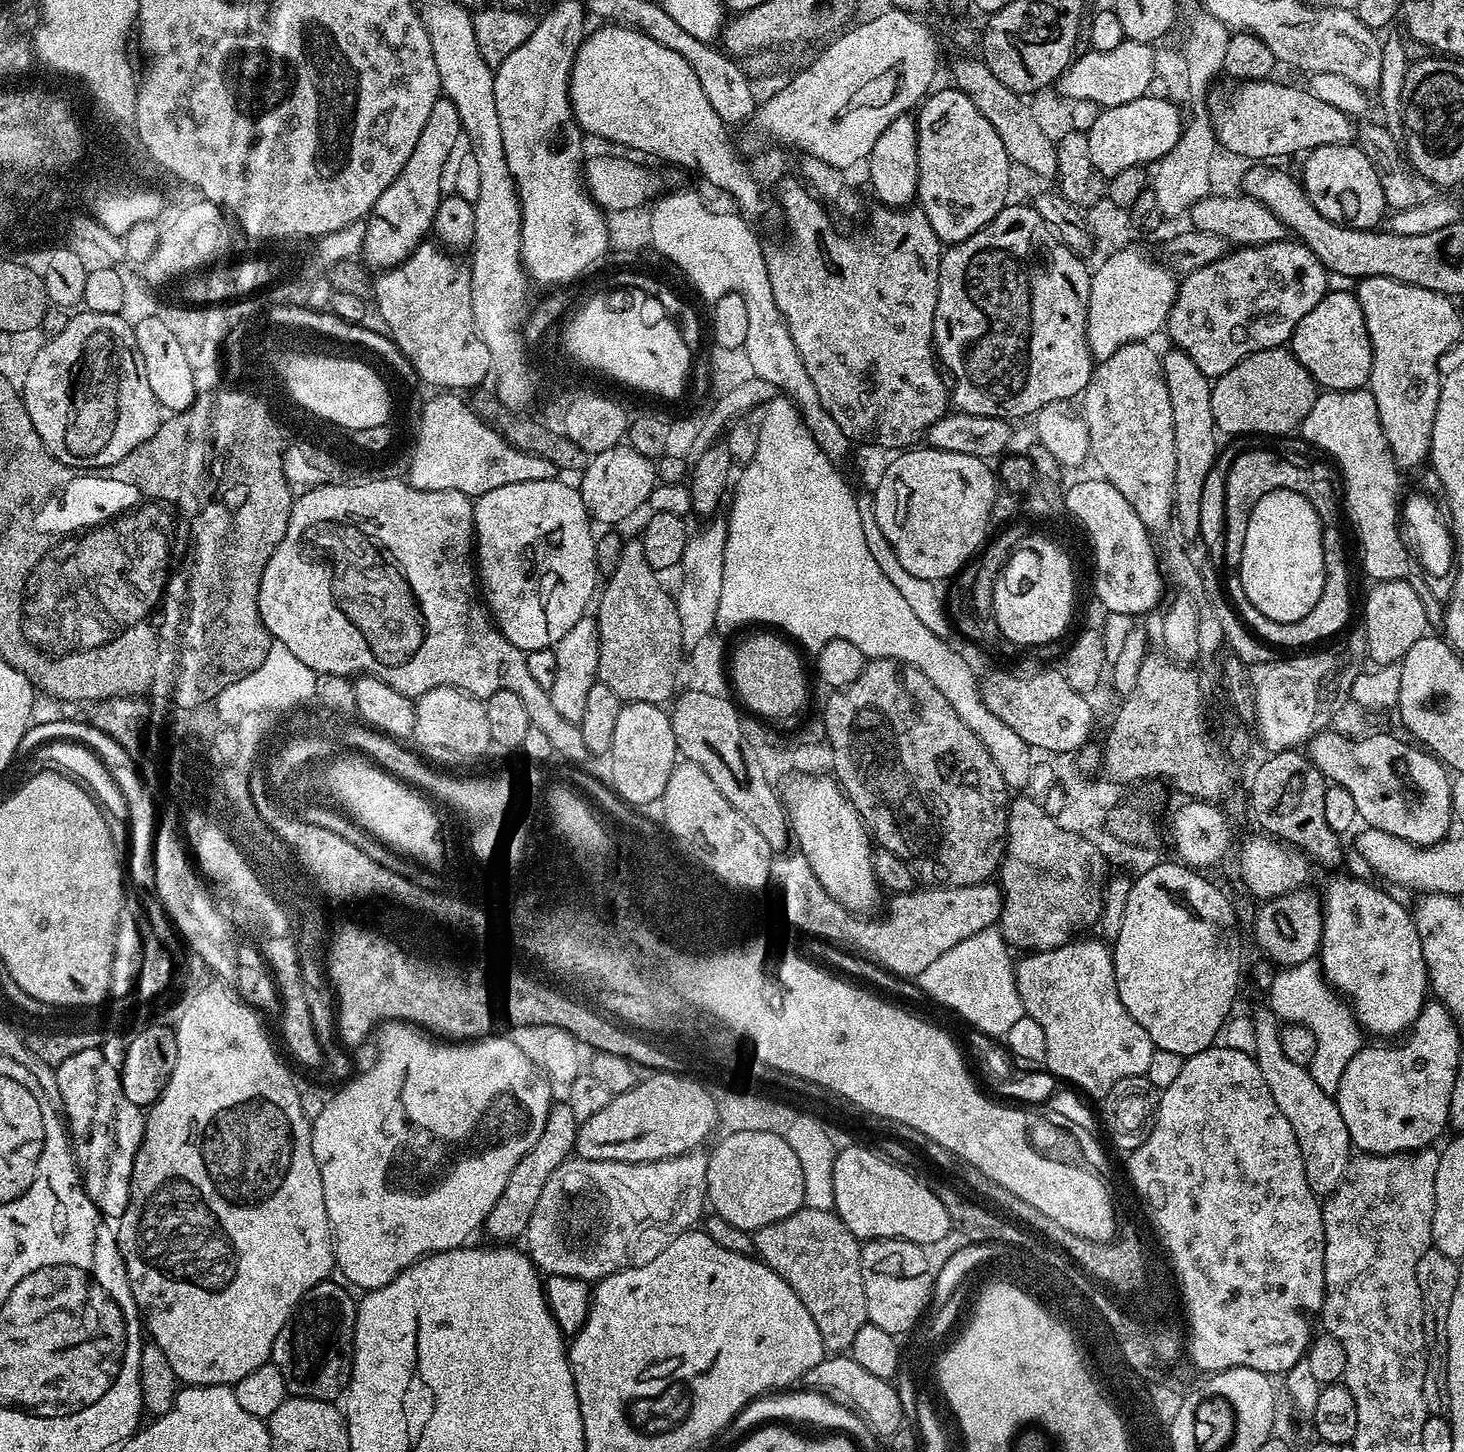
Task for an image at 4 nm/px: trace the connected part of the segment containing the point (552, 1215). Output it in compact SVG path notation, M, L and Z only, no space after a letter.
M700 1150L641 1164L569 1158L550 1174L546 1186L542 1186L538 1206L534 1206L534 1214L530 1214L526 1251L537 1269L548 1276L573 1276L589 1282L602 1280L610 1273L620 1271L627 1261L624 1259L628 1256L628 1247L643 1224L653 1224L656 1228L665 1228L668 1234L675 1234L689 1231L695 1225L692 1223L705 1215L707 1169L708 1157Z

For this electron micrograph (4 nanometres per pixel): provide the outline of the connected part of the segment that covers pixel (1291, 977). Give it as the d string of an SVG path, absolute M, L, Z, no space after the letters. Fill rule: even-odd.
M1315 959L1302 962L1298 966L1280 968L1275 973L1273 984L1266 990L1267 1007L1281 1021L1290 1024L1310 1026L1318 1038L1318 1046L1321 1050L1327 1048L1345 1048L1345 1053L1351 1054L1360 1051L1361 1041L1352 1040L1352 1036L1361 1035L1362 1029L1356 1023L1355 1015L1328 979L1324 977L1324 969Z

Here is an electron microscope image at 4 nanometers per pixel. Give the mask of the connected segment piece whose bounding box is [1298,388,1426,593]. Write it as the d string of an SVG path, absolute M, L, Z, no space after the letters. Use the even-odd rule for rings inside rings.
M1355 388L1349 392L1321 391L1317 395L1314 406L1310 406L1310 414L1300 423L1299 435L1304 435L1312 444L1317 444L1324 452L1329 452L1336 459L1340 472L1344 475L1344 492L1342 488L1342 504L1346 509L1346 520L1352 523L1356 531L1356 540L1360 543L1360 564L1369 576L1369 581L1406 580L1412 583L1418 593L1425 591L1425 577L1416 576L1417 565L1413 557L1408 557L1408 548L1400 537L1402 532L1402 493L1400 494L1401 469L1396 467L1392 451L1388 445L1386 434L1382 430L1382 422L1378 418L1378 406L1371 390Z

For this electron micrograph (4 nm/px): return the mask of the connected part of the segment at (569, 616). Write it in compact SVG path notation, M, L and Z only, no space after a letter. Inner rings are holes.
M555 478L499 486L475 497L472 509L474 552L478 557L478 576L482 581L487 611L500 633L526 654L555 648L562 634L566 634L566 630L589 611L598 592L597 537L592 534L594 524L582 502L579 487L572 485L571 488L561 480Z

